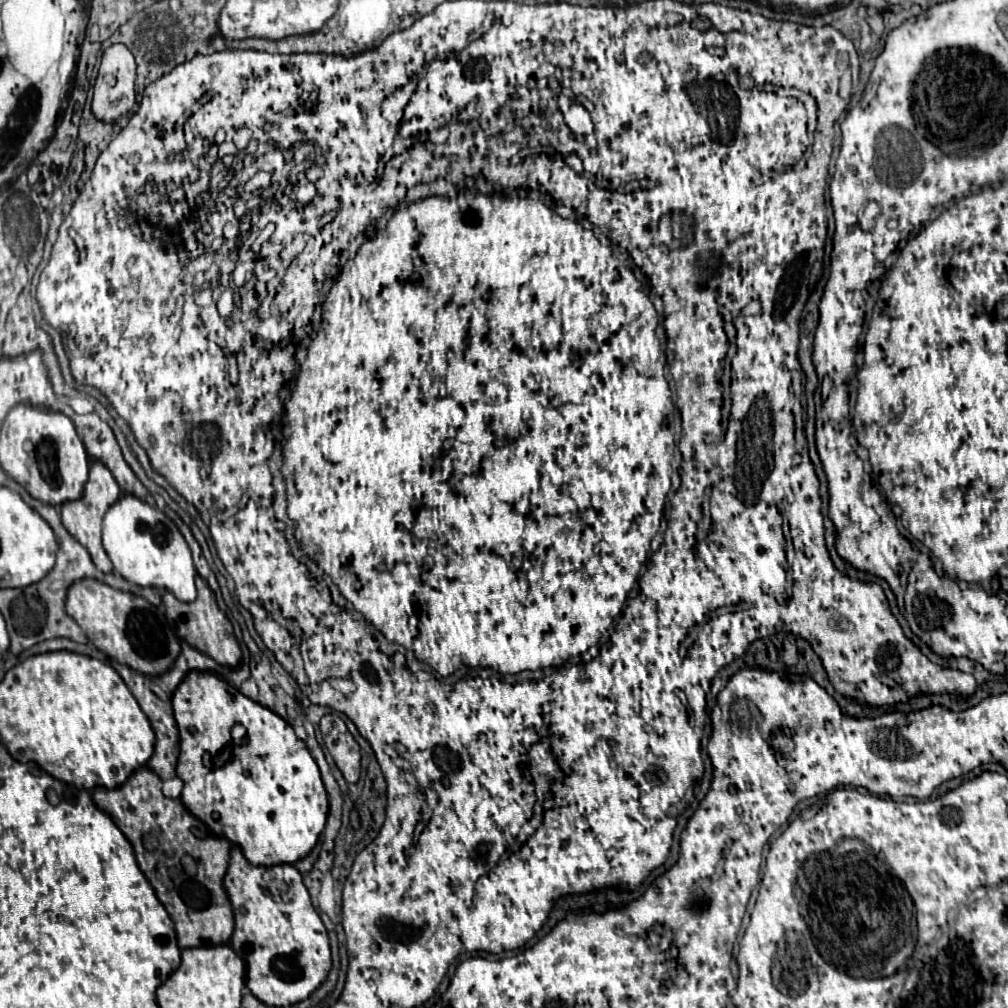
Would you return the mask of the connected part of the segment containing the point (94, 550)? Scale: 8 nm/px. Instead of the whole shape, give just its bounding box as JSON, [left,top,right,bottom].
[59,461,121,573]

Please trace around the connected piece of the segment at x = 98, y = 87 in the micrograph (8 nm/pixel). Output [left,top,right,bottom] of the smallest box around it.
[91,43,135,123]

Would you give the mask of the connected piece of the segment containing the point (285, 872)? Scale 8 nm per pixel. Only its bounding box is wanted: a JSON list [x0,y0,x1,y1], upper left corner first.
[223,847,331,1007]

